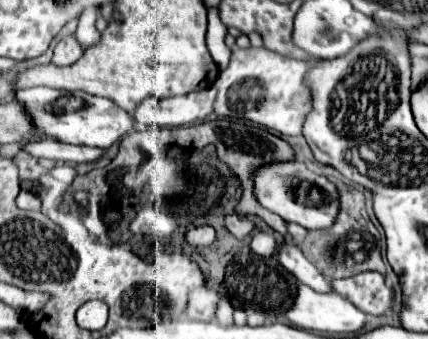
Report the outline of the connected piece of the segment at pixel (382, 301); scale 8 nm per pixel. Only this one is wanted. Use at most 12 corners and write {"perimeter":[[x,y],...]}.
{"perimeter":[[379,272],[333,280],[333,290],[359,310],[383,316],[393,290]]}

